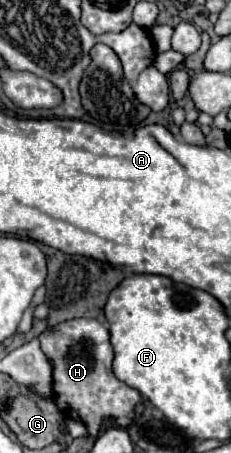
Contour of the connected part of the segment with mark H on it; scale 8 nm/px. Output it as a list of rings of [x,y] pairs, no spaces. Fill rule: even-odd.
[[[72,319],[44,331],[40,335],[42,351],[52,363],[52,393],[54,403],[64,417],[82,421],[94,437],[106,423],[126,427],[132,423],[134,405],[142,403],[142,395],[118,381],[112,373],[112,343],[108,329],[96,319]]]

